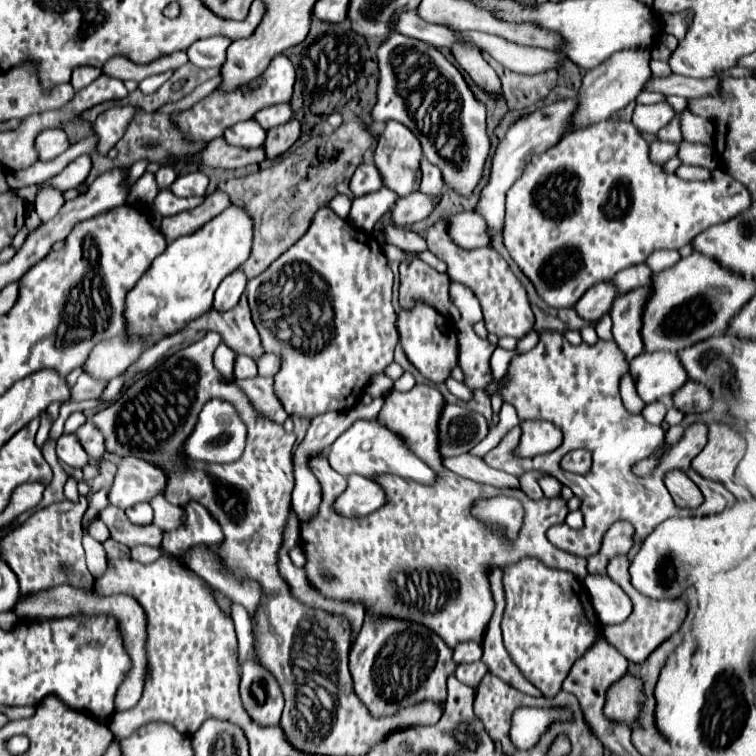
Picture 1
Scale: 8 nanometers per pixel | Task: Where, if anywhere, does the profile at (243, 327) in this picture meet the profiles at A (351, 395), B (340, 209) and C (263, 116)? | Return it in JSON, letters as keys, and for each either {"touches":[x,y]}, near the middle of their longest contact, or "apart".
{"A":{"touches":[253,322]},"B":"apart","C":"apart"}

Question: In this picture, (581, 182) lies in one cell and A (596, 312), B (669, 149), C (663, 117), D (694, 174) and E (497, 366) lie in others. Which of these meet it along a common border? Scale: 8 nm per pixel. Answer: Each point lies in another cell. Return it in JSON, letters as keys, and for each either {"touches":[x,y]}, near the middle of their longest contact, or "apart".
{"A":{"touches":[587,290]},"B":{"touches":[650,158]},"C":{"touches":[637,128]},"D":{"touches":[693,180]},"E":"apart"}

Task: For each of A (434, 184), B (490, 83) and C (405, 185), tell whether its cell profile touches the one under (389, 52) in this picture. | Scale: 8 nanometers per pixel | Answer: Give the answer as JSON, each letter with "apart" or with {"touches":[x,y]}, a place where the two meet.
{"A":{"touches":[438,168]},"B":{"touches":[460,69]},"C":{"touches":[409,130]}}

